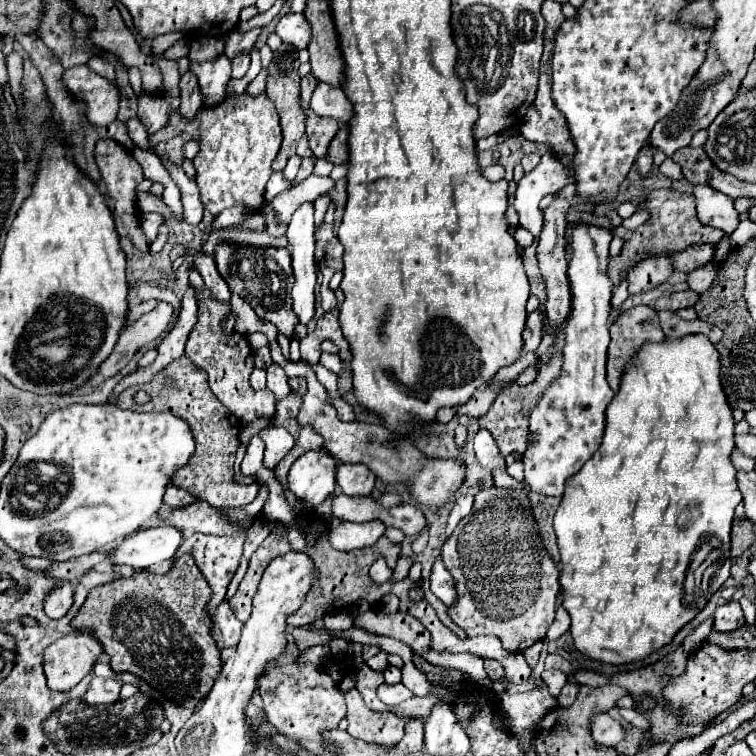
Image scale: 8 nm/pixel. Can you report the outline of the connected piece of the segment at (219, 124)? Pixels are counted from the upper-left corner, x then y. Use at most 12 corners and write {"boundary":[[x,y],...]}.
{"boundary":[[265,93],[203,107],[205,209],[259,211],[281,147]]}

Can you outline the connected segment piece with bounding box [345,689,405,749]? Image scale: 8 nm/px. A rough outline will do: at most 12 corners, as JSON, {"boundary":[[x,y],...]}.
{"boundary":[[357,689],[345,695],[347,733],[393,747],[405,719],[373,711]]}

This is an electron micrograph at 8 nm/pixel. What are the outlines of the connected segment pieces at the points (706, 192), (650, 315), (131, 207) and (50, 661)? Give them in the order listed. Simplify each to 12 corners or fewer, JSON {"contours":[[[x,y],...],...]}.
{"contours":[[[697,185],[701,223],[731,235],[739,213],[733,199],[707,185]],[[631,307],[611,325],[607,381],[619,391],[625,367],[663,341],[657,311]],[[113,139],[95,143],[95,163],[133,245],[149,251],[137,219],[143,173]],[[69,633],[43,653],[53,691],[73,689],[103,653],[87,633]]]}

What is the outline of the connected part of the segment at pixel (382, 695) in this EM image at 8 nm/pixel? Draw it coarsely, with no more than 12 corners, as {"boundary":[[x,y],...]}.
{"boundary":[[403,685],[377,687],[377,697],[395,707],[401,701],[413,697],[413,693]]}

